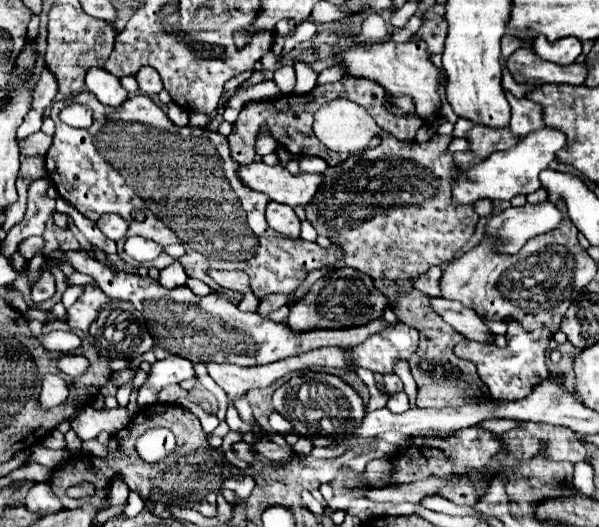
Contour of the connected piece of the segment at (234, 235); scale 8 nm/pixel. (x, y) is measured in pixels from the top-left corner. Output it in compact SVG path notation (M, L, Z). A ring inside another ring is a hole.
M81 92L69 100L59 100L53 102L51 114L49 114L57 126L57 132L53 136L53 144L45 156L45 166L49 176L53 178L53 184L63 200L67 200L71 206L85 217L96 222L99 217L106 213L115 213L123 216L129 224L128 231L121 240L116 242L118 255L127 263L133 264L131 257L126 255L123 249L123 243L132 236L143 236L149 238L161 246L173 244L173 242L183 242L187 254L179 260L191 278L203 280L215 294L227 298L227 300L241 300L239 292L223 290L211 278L207 276L205 270L217 268L217 270L243 270L249 274L249 288L257 298L265 298L267 294L281 292L281 294L291 294L303 280L305 276L323 266L331 266L337 260L341 260L343 252L339 246L329 246L321 248L315 242L305 242L305 240L291 240L275 230L271 230L265 224L265 206L271 198L265 198L265 194L255 192L241 184L241 180L235 176L237 164L229 154L227 138L221 136L219 132L211 132L205 128L193 128L193 126L175 126L169 116L163 112L161 106L157 106L151 98L147 96L135 96L125 100L119 108L111 106L101 106L97 98L89 92ZM71 104L85 104L93 110L93 124L87 130L71 128L59 120L59 112L65 106ZM203 200L203 216L199 214L199 206L191 204ZM131 210L143 210L147 214L145 222L135 222L131 218Z

